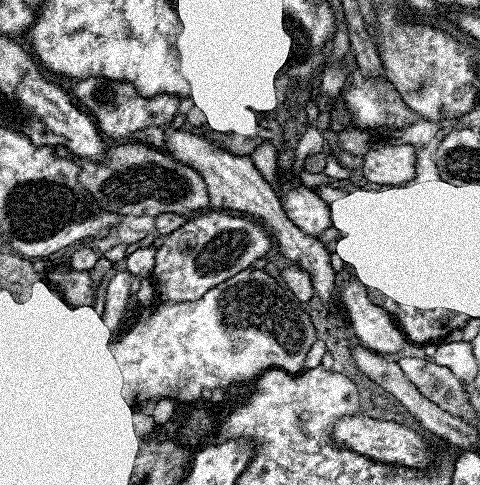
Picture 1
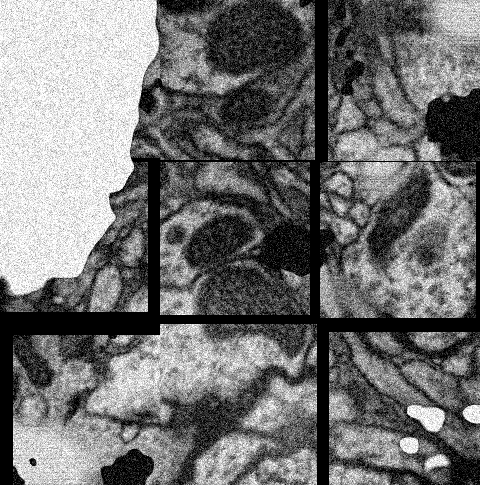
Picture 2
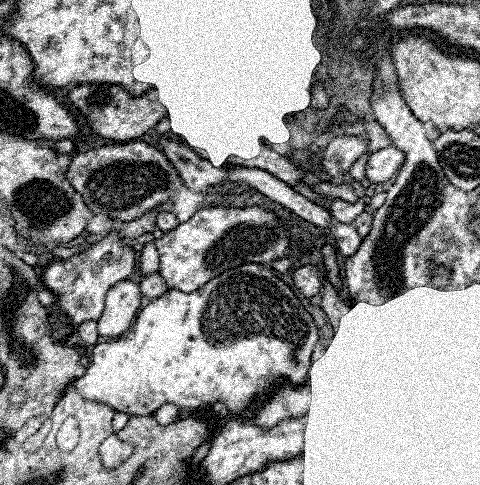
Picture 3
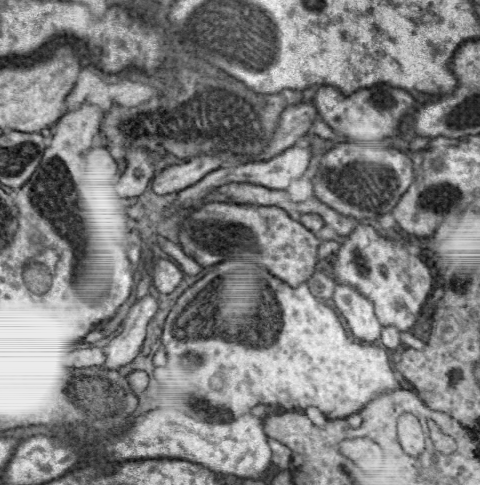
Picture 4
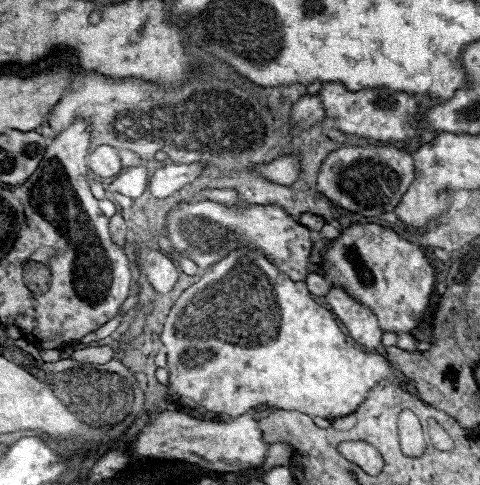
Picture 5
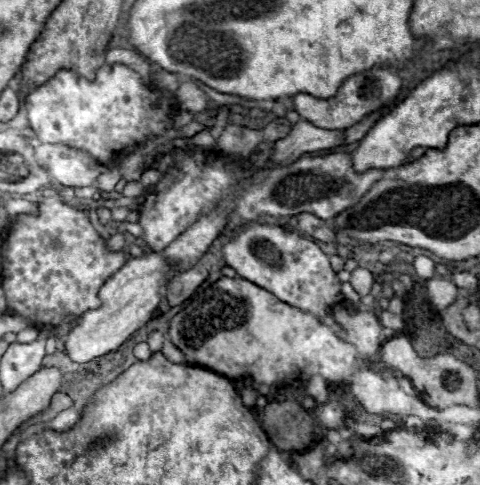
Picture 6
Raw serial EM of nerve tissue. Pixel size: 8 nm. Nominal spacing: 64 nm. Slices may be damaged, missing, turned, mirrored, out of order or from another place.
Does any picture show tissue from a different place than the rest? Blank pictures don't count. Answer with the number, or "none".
none

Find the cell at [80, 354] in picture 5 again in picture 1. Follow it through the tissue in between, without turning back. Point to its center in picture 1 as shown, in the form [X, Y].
[436, 383]

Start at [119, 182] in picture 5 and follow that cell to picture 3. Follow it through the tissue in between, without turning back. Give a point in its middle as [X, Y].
[344, 152]

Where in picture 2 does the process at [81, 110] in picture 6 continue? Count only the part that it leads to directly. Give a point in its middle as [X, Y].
[372, 108]

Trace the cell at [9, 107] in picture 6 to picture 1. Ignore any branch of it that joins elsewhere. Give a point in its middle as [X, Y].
[479, 117]

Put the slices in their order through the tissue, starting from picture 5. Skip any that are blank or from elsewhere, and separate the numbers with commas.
5, 4, 3, 2, 1, 6

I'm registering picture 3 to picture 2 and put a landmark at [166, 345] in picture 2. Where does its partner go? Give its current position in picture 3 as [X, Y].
[169, 345]

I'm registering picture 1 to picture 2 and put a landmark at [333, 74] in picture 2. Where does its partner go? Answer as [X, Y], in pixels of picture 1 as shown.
[326, 75]

